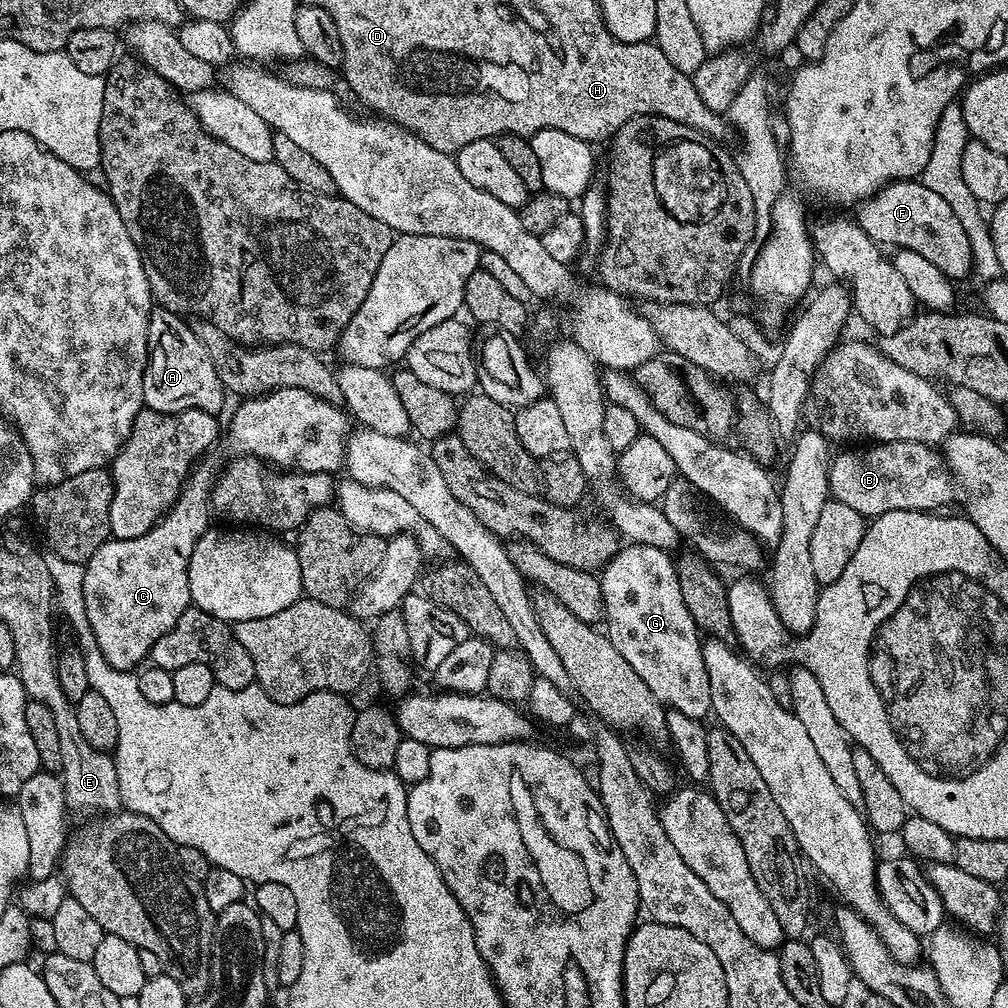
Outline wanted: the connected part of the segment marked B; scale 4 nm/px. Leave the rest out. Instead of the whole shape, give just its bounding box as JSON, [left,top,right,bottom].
[828,442,954,518]

